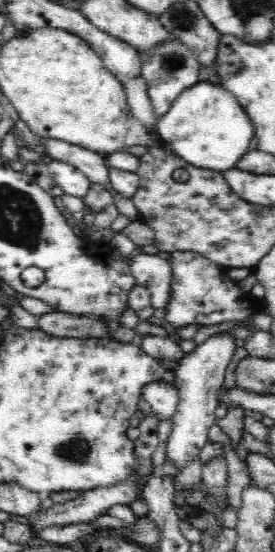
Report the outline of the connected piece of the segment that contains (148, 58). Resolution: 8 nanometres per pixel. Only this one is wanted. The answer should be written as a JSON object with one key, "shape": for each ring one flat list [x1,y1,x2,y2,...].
{"shape":[[177,39,163,40,149,52,138,52,141,59,141,76,148,84,148,96,151,107,159,119,165,115,173,102,186,88,191,88,199,80,199,61,189,52,189,49]]}

